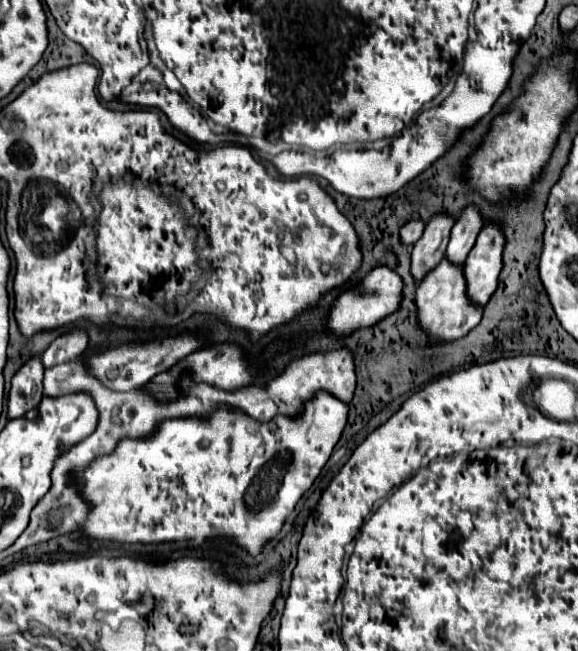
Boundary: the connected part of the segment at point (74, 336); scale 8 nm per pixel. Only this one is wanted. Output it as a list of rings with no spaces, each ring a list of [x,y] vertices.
[[[73,330],[69,334],[63,334],[63,336],[55,338],[51,342],[51,346],[43,352],[43,356],[41,356],[43,368],[49,370],[57,364],[75,360],[85,348],[87,348],[87,334],[83,330]]]

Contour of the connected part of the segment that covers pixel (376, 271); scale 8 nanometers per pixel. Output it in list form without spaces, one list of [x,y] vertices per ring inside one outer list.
[[[385,266],[373,268],[359,286],[341,292],[341,296],[335,300],[331,314],[329,314],[329,330],[337,336],[345,336],[357,328],[367,328],[371,324],[379,322],[381,318],[385,318],[387,314],[391,314],[399,308],[401,288],[403,288],[403,282],[393,270],[389,270]]]

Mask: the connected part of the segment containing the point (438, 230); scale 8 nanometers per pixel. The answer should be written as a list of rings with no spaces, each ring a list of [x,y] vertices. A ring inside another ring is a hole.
[[[447,214],[433,216],[433,220],[425,226],[423,236],[413,244],[411,274],[417,284],[423,280],[427,272],[431,272],[443,260],[451,224],[455,224],[455,220]]]

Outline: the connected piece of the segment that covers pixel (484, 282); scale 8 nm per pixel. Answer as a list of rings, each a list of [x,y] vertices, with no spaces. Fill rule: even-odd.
[[[489,224],[479,232],[477,242],[463,264],[467,298],[471,298],[475,306],[483,308],[497,288],[497,278],[503,266],[503,244],[503,232]]]

